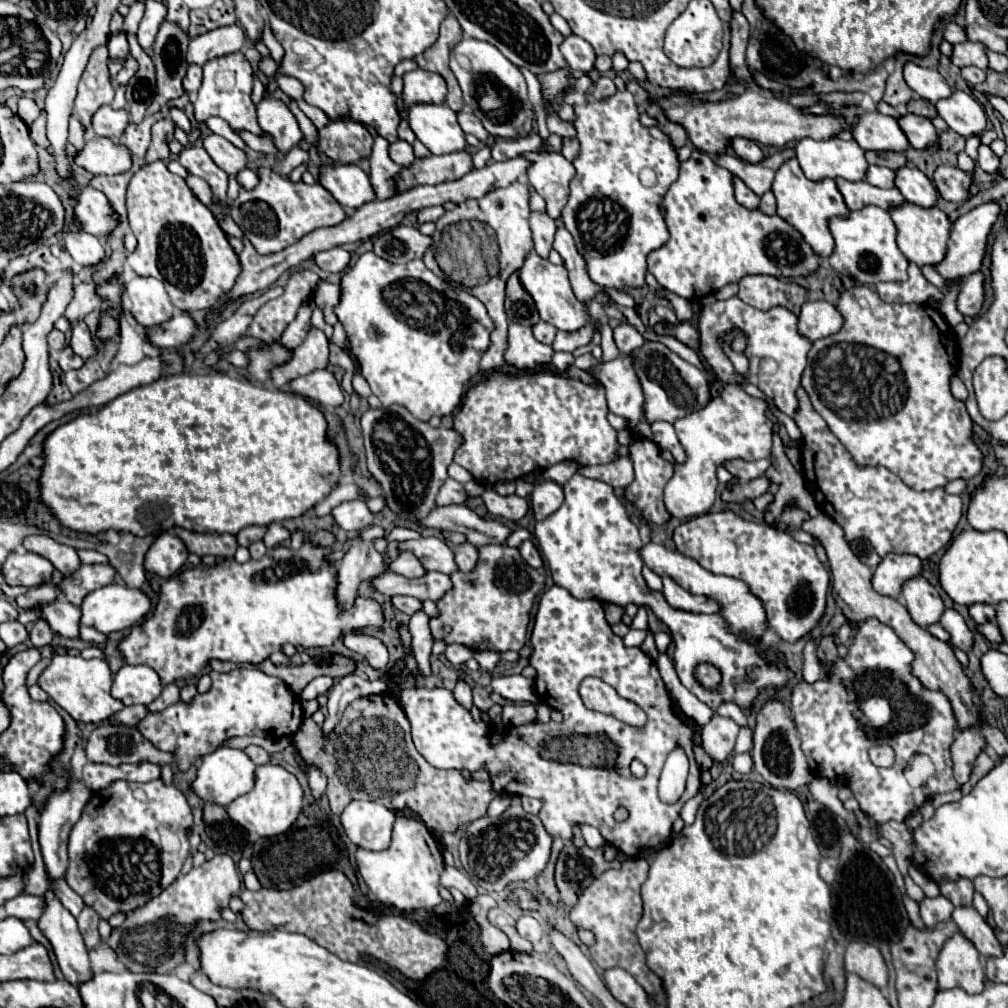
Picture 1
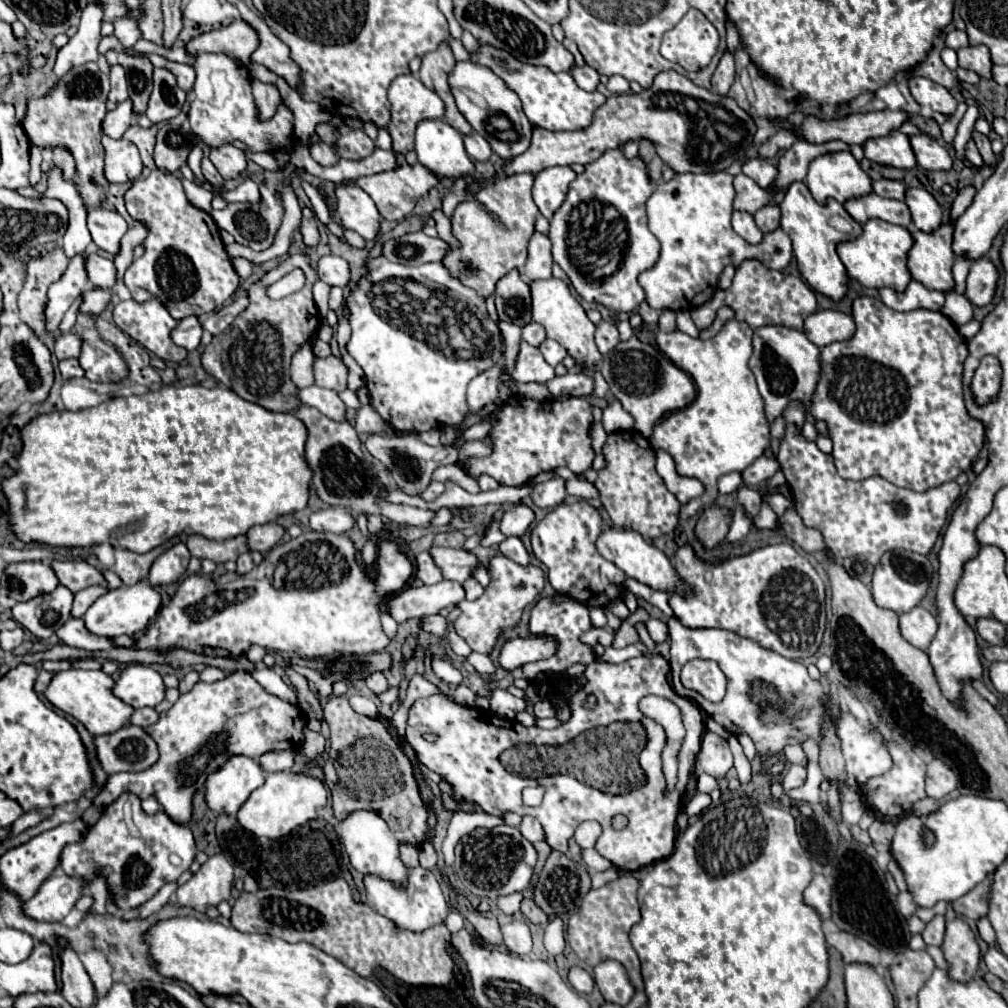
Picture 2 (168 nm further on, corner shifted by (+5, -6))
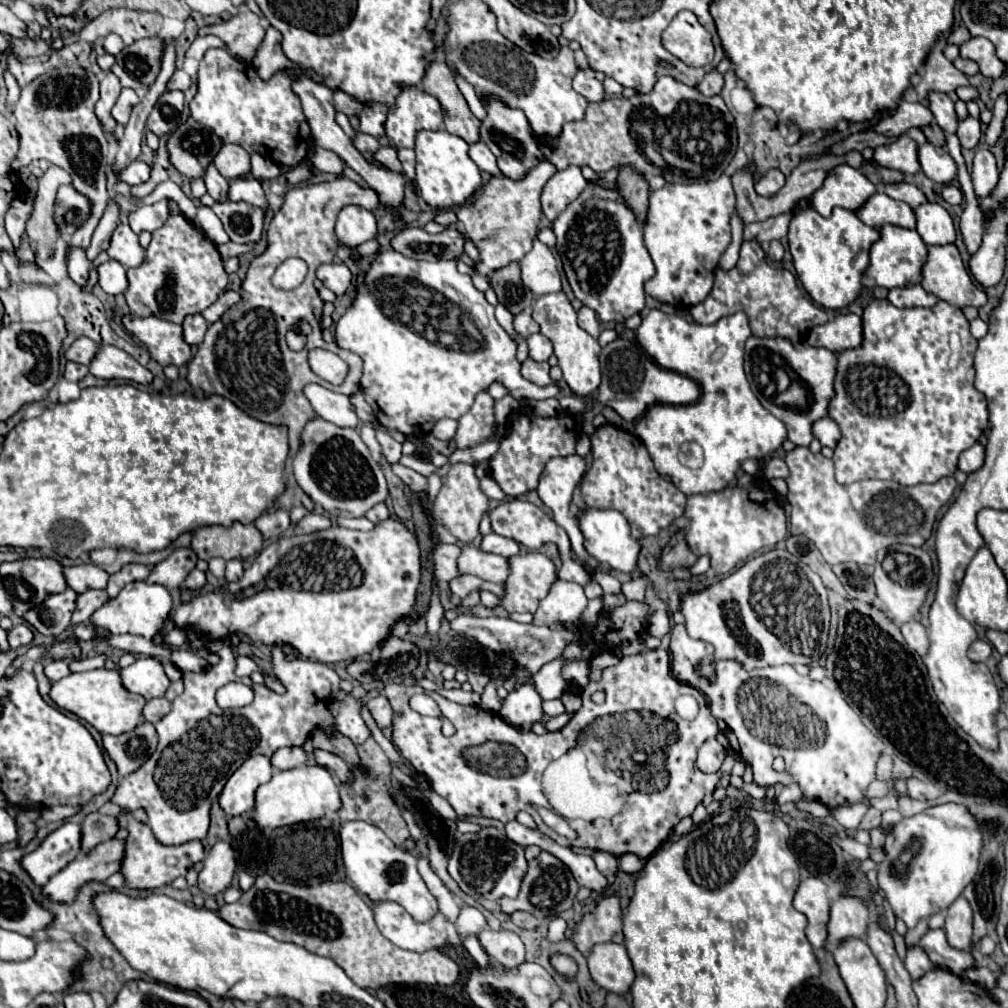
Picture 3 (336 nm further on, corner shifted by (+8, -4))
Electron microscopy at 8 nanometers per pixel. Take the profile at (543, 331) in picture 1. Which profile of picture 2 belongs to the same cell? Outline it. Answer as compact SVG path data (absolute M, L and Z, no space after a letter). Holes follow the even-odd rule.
M531 321L531 323L527 323L525 327L523 327L523 341L527 341L529 345L533 345L533 347L539 347L543 341L545 341L545 329L539 325L539 323L535 323L535 321Z

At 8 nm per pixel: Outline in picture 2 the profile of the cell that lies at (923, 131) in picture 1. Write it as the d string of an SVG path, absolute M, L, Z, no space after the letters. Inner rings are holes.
M925 133L909 137L909 139L911 139L911 147L915 151L917 163L923 169L927 169L927 171L949 171L951 169L953 161L943 143L931 139Z

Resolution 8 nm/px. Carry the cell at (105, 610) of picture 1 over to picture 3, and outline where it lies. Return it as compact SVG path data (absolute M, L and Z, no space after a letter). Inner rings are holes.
M134 581L128 583L114 599L98 607L92 613L90 623L108 633L132 633L132 635L142 635L146 639L154 639L160 633L170 611L172 611L172 597L166 587L148 585L146 581Z

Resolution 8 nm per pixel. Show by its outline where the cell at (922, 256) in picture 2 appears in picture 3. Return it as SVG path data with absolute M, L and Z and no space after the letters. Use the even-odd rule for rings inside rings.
M952 243L928 247L928 257L922 265L920 285L928 293L934 293L942 301L956 307L982 307L986 303L986 293L972 283L956 245Z

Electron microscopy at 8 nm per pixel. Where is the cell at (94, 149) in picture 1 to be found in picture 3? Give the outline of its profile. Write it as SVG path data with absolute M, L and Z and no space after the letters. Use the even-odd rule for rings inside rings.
M132 161L132 163L128 163L128 167L124 167L124 171L116 171L114 169L114 175L120 179L120 181L124 181L124 183L128 183L128 185L140 185L140 183L144 183L144 181L148 181L148 177L150 177L150 167L144 163L144 161Z

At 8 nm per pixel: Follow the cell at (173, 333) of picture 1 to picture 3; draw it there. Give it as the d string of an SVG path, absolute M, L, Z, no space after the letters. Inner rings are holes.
M188 315L182 323L184 327L184 341L188 345L200 345L204 341L204 333L208 329L208 323L202 315Z

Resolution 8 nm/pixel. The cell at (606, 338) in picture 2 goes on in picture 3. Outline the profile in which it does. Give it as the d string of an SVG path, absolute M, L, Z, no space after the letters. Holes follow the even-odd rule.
M582 307L582 309L578 311L578 325L580 325L584 331L588 331L594 339L600 337L602 327L600 327L600 321L598 321L598 317L596 317L596 313L594 313L592 309Z

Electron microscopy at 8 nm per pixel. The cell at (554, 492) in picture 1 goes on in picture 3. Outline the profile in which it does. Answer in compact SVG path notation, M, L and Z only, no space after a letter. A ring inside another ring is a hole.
M570 455L570 457L554 457L548 461L546 469L542 471L542 477L540 477L540 485L538 485L538 495L540 499L554 511L554 521L560 525L568 534L571 546L576 553L577 557L587 566L590 572L595 572L596 567L600 564L599 561L584 548L584 537L577 525L577 523L570 518L570 501L572 501L572 491L576 489L576 485L580 483L582 475L584 475L584 469L586 469L586 461L578 455Z

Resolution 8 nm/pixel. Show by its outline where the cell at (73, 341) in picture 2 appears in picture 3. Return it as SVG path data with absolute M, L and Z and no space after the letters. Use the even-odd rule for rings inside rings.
M78 337L68 349L66 349L66 359L68 361L74 361L74 363L84 363L88 365L92 361L92 357L96 355L98 351L98 343L94 343L92 339L88 337Z

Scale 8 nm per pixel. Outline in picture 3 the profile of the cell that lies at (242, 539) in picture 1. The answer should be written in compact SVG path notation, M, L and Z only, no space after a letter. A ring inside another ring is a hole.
M284 509L268 511L256 519L256 529L264 535L264 541L270 541L274 537L284 535L288 527L290 527L290 519Z

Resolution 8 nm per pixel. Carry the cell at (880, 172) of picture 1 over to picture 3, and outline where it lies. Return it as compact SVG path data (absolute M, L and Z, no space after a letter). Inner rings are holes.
M904 181L884 185L884 193L892 199L908 203L910 207L918 207L920 203L926 203L926 197L922 195L922 191L916 185L910 185L910 183L904 183Z

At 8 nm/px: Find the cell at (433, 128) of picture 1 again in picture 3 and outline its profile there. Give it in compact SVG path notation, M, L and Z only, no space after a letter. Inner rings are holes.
M420 131L416 135L416 181L430 207L464 205L480 187L482 177L476 163L468 157L468 143L448 131Z

